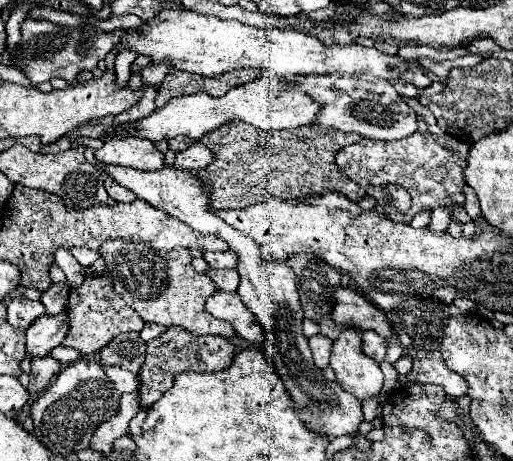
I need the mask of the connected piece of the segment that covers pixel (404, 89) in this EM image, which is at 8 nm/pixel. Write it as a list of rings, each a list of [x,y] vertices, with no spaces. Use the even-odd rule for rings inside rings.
[[[397,79],[397,81],[393,83],[393,87],[397,89],[397,93],[399,93],[401,97],[417,97],[417,95],[419,95],[417,87],[413,87],[411,83],[405,83],[403,79]]]

